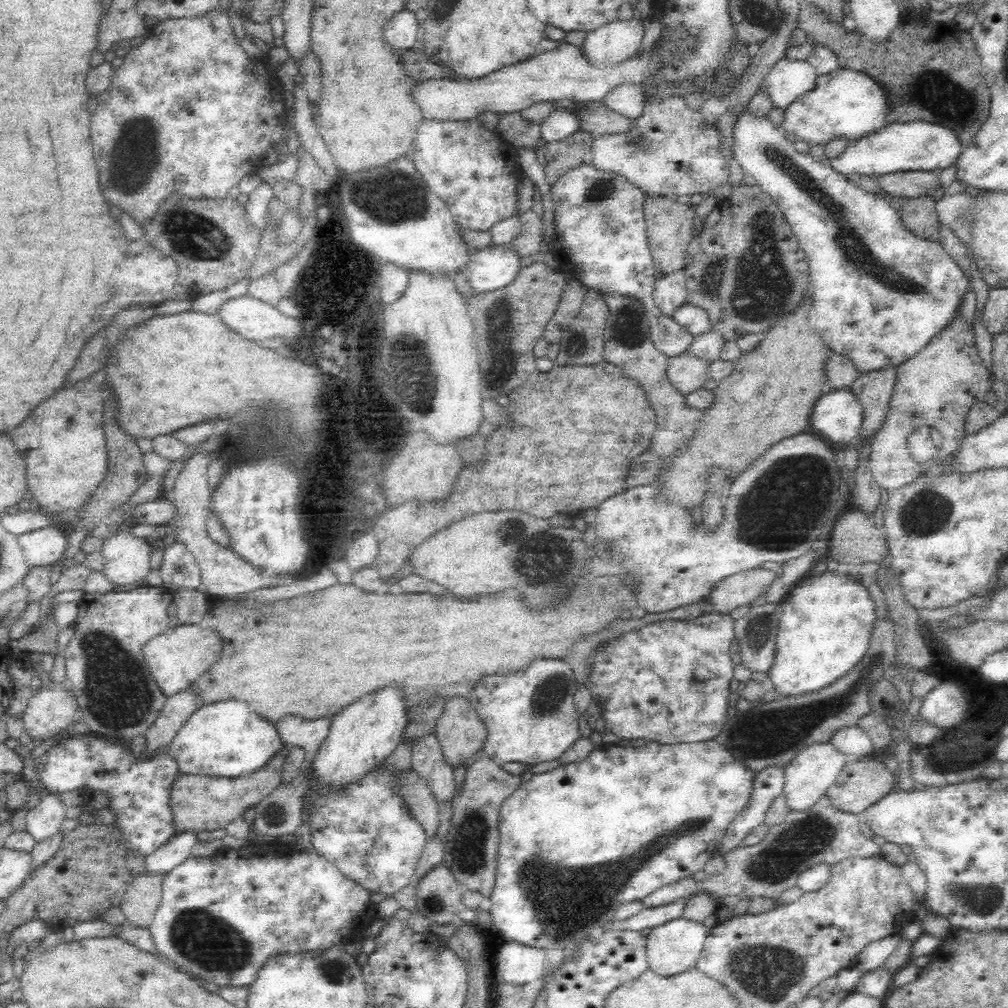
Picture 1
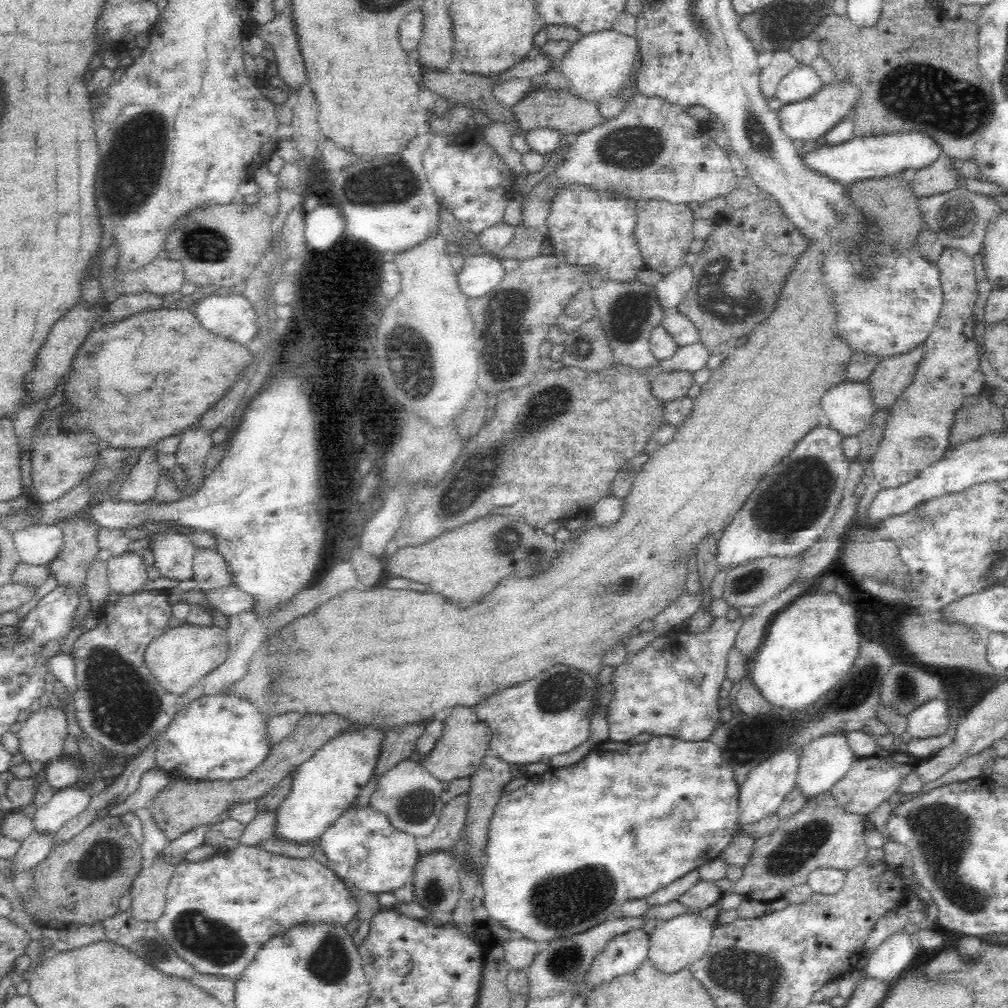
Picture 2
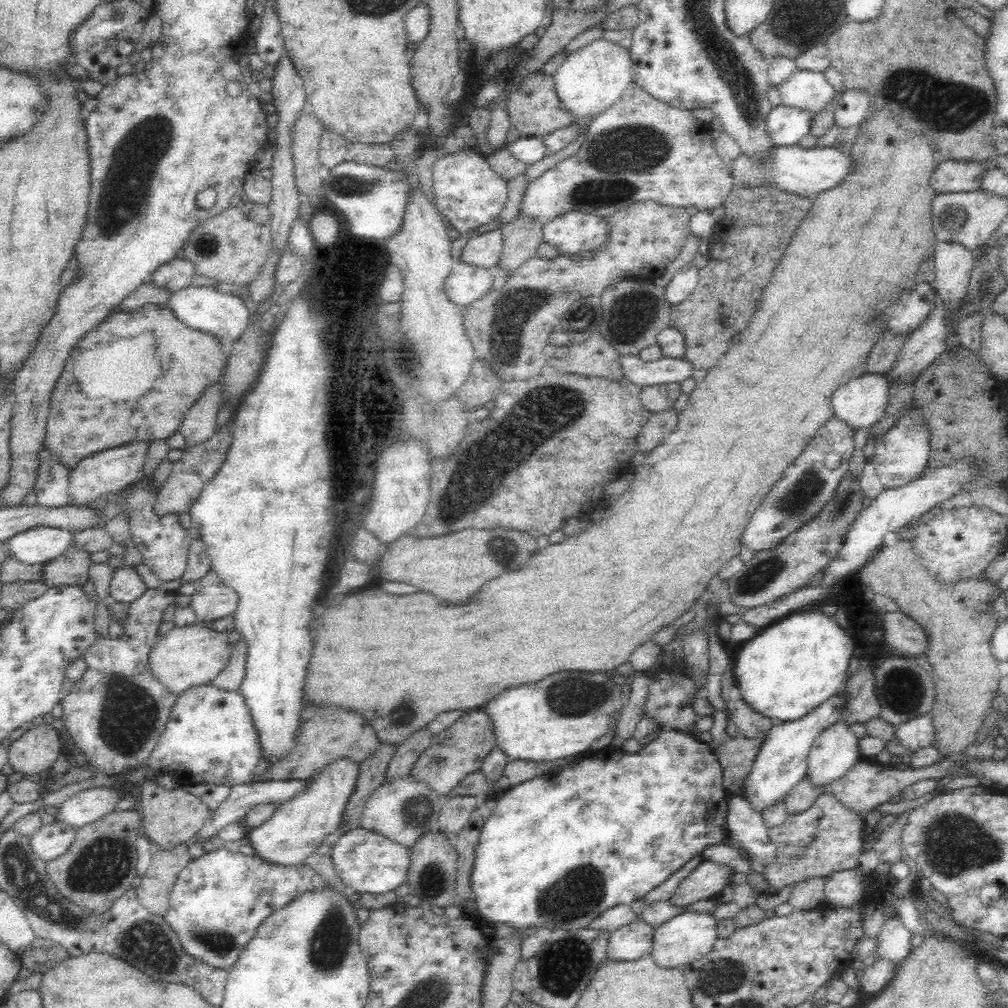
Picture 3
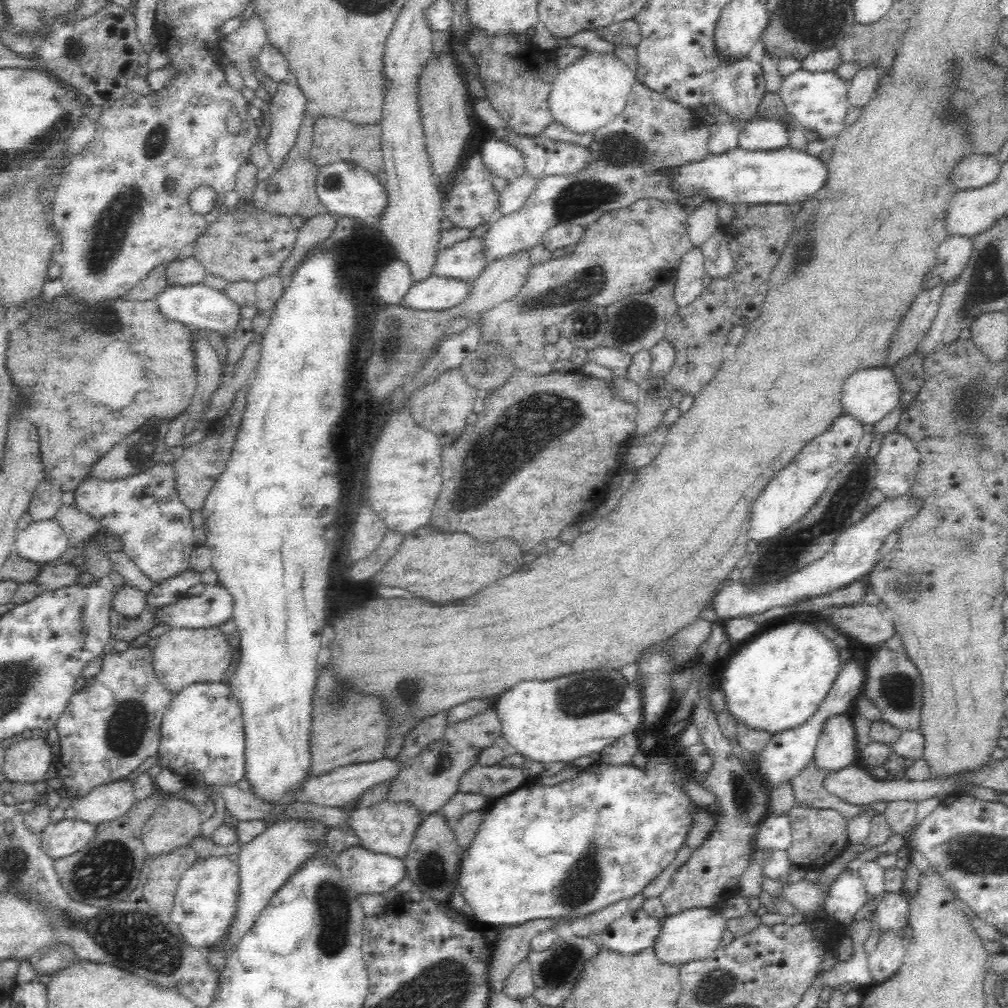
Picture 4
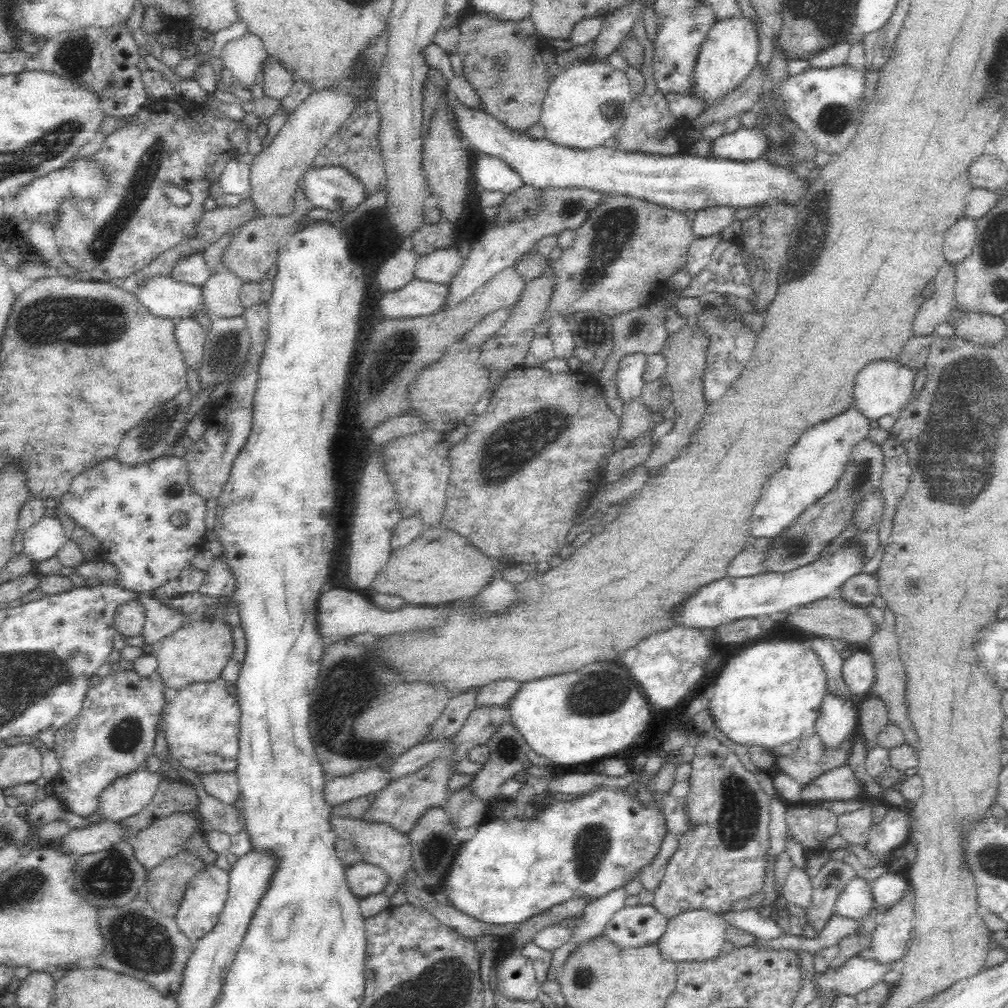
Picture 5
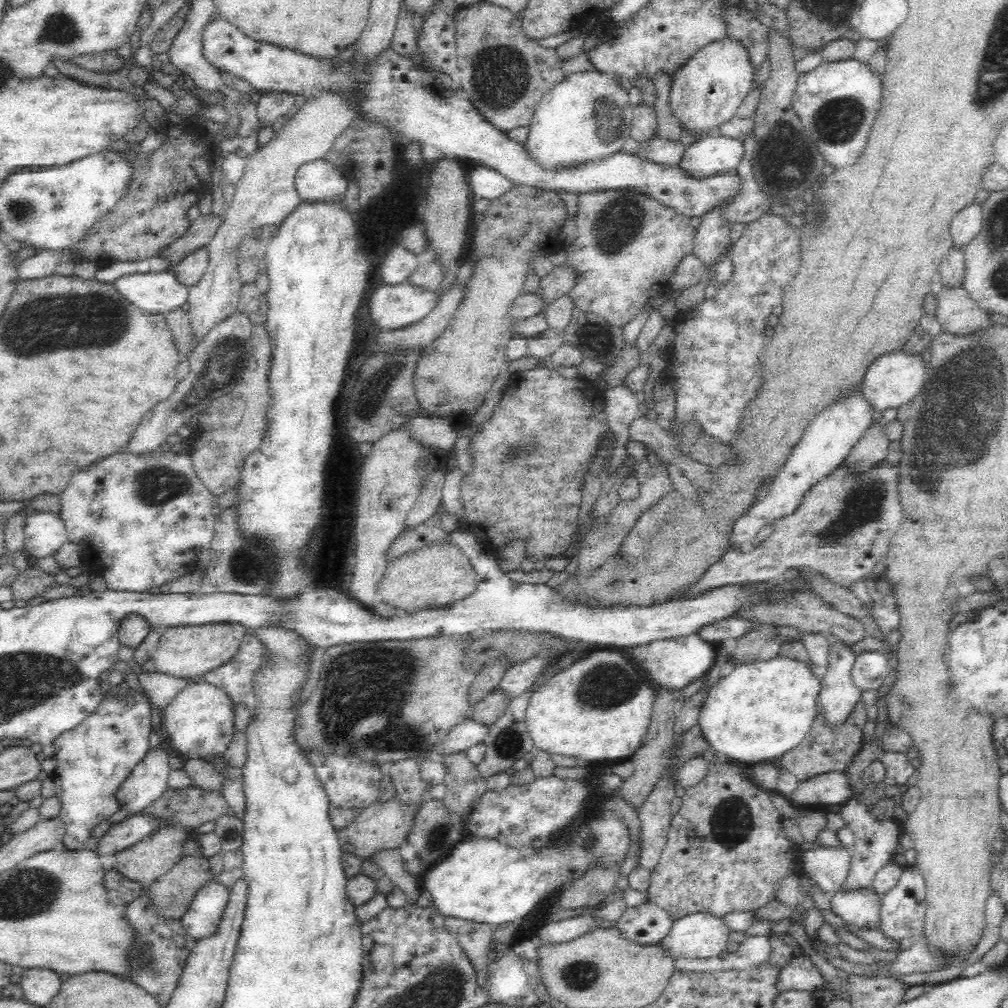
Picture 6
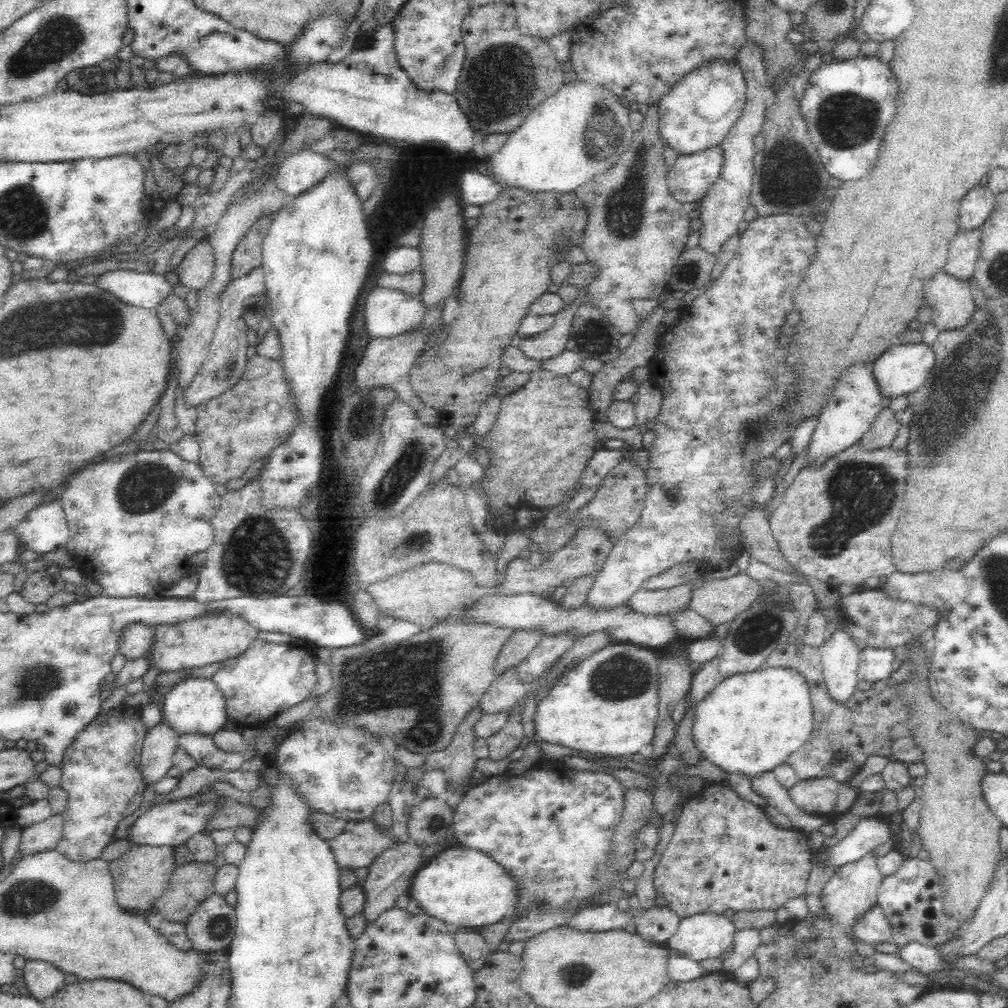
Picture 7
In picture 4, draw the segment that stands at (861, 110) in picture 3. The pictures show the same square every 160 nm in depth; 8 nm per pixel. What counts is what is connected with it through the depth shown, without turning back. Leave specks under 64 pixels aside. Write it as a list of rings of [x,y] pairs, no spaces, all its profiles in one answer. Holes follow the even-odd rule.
[[[862,68],[847,82],[846,100],[849,108],[864,108],[876,94],[880,74],[875,68]]]

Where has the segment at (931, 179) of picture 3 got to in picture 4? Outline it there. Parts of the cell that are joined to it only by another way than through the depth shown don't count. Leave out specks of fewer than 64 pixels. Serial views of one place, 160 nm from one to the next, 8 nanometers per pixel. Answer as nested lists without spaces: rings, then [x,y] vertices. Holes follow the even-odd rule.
[[[964,154],[952,167],[949,181],[958,191],[982,188],[998,178],[1000,167],[995,156]]]

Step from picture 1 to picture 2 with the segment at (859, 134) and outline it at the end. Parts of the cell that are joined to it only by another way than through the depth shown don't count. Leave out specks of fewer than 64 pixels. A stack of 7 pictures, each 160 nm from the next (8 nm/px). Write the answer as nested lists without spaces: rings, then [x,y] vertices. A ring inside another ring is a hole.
[[[836,80],[822,83],[808,98],[785,104],[777,113],[782,130],[794,140],[818,140],[848,118],[854,120],[856,104],[862,100],[862,93],[856,83],[846,80]]]

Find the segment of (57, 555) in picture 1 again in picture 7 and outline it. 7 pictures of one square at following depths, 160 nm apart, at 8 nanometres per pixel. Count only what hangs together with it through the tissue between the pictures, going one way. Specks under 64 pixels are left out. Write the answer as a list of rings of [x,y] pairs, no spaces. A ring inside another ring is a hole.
[[[59,499],[39,504],[16,526],[26,548],[38,555],[62,548],[68,542],[69,528]]]

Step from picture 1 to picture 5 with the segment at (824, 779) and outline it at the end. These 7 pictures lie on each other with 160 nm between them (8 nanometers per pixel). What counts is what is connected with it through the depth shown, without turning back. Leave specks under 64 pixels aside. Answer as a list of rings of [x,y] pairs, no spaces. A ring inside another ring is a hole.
[[[833,694],[824,696],[813,732],[820,736],[824,752],[838,751],[859,726],[859,712],[854,702]]]

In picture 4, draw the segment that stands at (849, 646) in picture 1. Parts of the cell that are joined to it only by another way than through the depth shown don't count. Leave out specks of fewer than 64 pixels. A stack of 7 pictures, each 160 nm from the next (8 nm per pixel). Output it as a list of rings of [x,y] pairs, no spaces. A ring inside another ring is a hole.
[[[794,620],[770,630],[762,630],[760,636],[745,642],[728,660],[718,687],[726,693],[726,713],[732,715],[736,722],[744,722],[753,728],[776,734],[780,730],[804,724],[808,717],[816,712],[836,682],[842,666],[836,640],[828,638],[823,629],[814,622]]]

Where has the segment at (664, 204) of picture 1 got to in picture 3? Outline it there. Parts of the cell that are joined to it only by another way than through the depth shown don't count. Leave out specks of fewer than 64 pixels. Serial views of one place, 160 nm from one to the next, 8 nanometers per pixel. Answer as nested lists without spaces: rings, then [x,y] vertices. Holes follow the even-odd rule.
[[[646,201],[646,202],[636,202],[631,204],[628,208],[625,208],[623,211],[615,212],[613,215],[610,215],[610,220],[612,224],[612,243],[608,251],[604,253],[597,253],[591,259],[580,259],[576,258],[574,260],[569,260],[568,258],[554,258],[554,260],[546,260],[546,258],[537,258],[533,257],[530,260],[526,260],[520,268],[516,268],[511,275],[507,277],[507,281],[501,288],[498,290],[490,290],[486,293],[485,296],[482,296],[479,300],[472,302],[468,306],[468,310],[464,312],[464,327],[466,327],[466,332],[468,337],[474,342],[476,346],[475,356],[481,364],[487,364],[487,366],[496,373],[496,377],[502,381],[524,381],[532,376],[540,374],[541,370],[549,364],[549,359],[543,354],[544,347],[549,343],[548,338],[551,330],[556,326],[561,324],[561,318],[564,316],[564,313],[568,312],[572,302],[578,300],[578,298],[586,298],[586,296],[600,296],[602,289],[610,284],[614,280],[618,280],[620,277],[625,279],[634,279],[637,281],[652,282],[656,278],[662,276],[663,272],[666,270],[666,267],[669,266],[674,260],[676,260],[678,254],[682,250],[687,237],[690,234],[689,230],[689,220],[690,215],[684,207],[673,207],[660,204],[656,201]]]

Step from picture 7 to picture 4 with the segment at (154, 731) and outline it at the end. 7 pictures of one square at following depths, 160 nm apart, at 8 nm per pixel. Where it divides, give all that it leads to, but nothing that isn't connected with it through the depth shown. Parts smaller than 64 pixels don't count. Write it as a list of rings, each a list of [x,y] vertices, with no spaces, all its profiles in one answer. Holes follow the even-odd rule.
[[[127,779],[96,786],[69,803],[74,808],[78,820],[92,825],[114,820],[130,810],[134,804],[134,784]]]

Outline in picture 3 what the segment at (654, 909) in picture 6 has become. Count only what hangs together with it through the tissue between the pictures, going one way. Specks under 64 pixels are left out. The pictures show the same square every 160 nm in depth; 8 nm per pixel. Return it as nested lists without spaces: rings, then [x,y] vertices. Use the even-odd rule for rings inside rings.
[[[640,917],[610,934],[605,958],[609,962],[628,962],[651,952],[654,928]]]

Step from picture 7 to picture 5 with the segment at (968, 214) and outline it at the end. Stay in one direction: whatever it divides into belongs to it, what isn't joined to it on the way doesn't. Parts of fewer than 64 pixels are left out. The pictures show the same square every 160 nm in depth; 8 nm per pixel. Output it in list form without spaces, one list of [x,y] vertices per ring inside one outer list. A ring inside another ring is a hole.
[[[962,217],[945,233],[942,245],[944,261],[950,265],[962,263],[972,253],[976,243],[976,223]]]

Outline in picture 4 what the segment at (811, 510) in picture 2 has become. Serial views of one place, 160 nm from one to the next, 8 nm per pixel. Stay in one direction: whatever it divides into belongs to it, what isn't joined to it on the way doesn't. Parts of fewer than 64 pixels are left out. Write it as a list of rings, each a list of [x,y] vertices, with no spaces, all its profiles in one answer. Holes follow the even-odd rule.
[[[842,414],[833,421],[826,432],[810,440],[795,456],[792,464],[782,472],[778,472],[778,476],[768,484],[768,488],[756,500],[749,521],[749,538],[761,543],[778,536],[780,532],[800,521],[820,500],[830,481],[857,454],[858,443],[863,434],[860,422]]]

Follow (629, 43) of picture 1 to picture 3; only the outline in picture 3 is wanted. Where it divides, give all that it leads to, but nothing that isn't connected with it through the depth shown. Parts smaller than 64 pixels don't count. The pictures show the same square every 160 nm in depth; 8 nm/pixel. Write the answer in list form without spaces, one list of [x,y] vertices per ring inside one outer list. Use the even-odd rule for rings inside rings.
[[[603,37],[598,38],[566,55],[553,74],[553,80],[560,101],[568,111],[572,111],[578,119],[594,117],[610,108],[633,82],[630,48]]]

